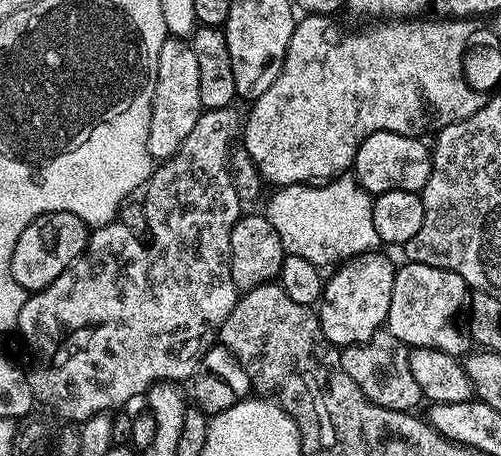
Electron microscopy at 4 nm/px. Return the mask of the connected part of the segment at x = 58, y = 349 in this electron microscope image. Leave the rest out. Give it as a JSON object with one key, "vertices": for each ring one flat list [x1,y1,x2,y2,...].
{"vertices":[[232,105,212,111,204,110,203,114,197,117,197,125,193,125,189,137,185,137,185,141,181,141,177,153,169,159,162,160,152,170,151,178,145,184,147,199,142,200,142,205,147,213,147,231,149,236,151,235,151,244,148,247,139,243,143,241,137,241,137,236,118,221,107,223,104,227,96,227,88,234,85,250,75,258,74,263,67,267,65,273,61,273,61,277,57,277,45,289,28,294,17,324,17,331,23,334,28,349,35,351,35,356,31,359,31,367,29,363,27,380,36,400,40,404,44,403,45,406,52,407,57,414,64,415,67,421,74,421,81,425,94,415,114,412,119,409,114,409,114,407,119,407,122,403,137,398,138,395,139,398,146,396,147,391,154,383,180,381,179,379,190,380,191,376,195,374,197,365,205,357,205,353,216,342,221,325,225,321,225,317,229,317,237,298,235,282,231,276,231,227,239,220,241,201,234,193,211,195,211,183,226,184,228,182,231,152,245,126,244,116,241,111,239,115,237,108,238,106]]}

